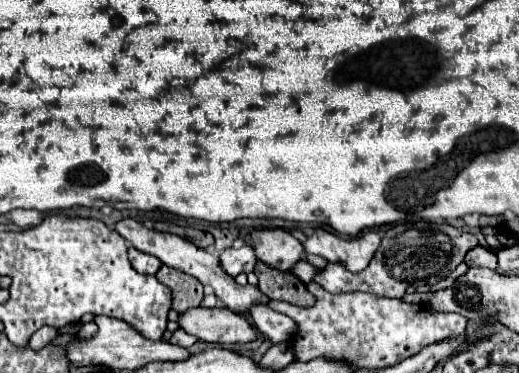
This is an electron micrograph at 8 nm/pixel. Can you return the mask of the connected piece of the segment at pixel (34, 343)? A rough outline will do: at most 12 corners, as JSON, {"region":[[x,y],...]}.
{"region":[[41,327],[31,335],[29,347],[41,349],[57,337],[57,329]]}

